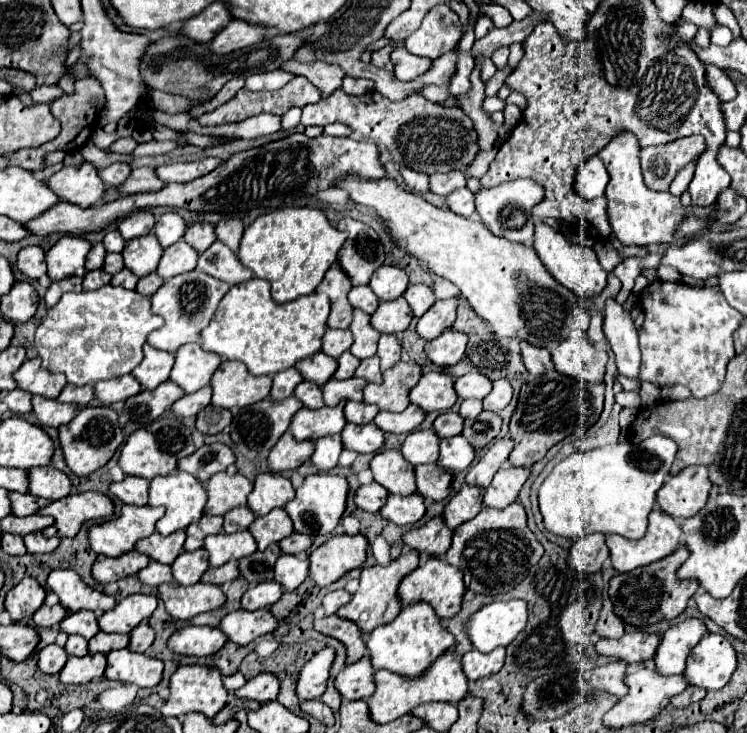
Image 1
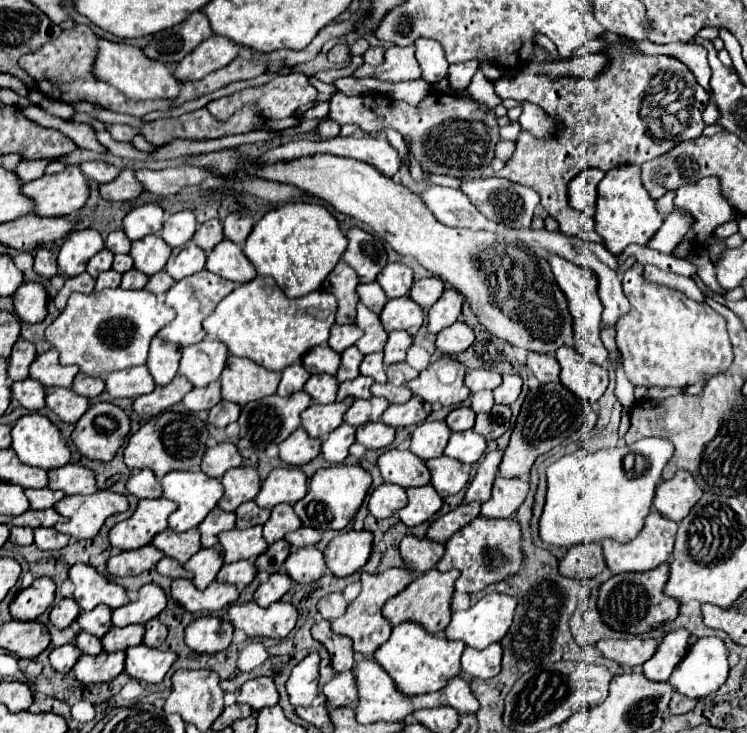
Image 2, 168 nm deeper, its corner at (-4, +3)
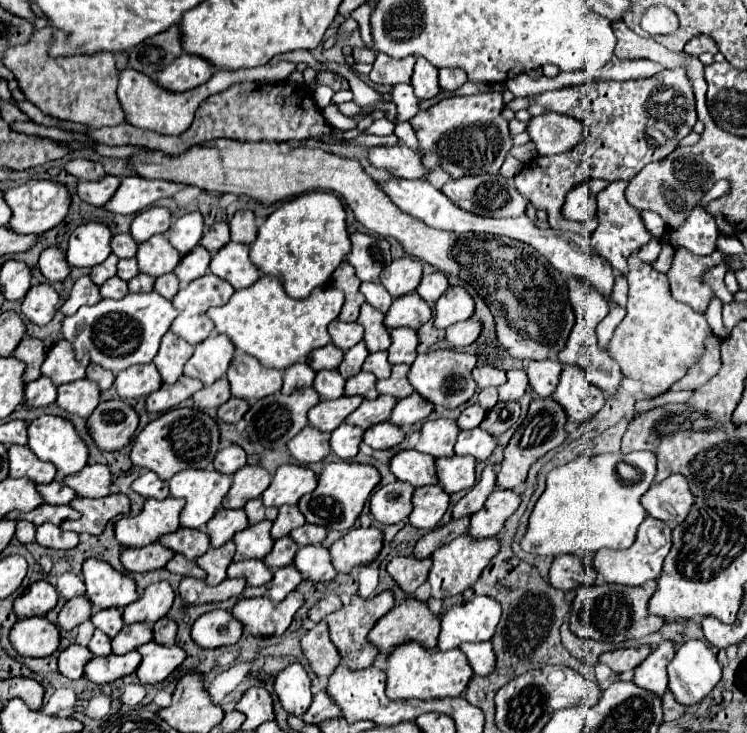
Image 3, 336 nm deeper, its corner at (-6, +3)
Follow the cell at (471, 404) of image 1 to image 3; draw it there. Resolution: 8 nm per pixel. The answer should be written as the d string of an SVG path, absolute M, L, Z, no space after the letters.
M496 388L480 390L480 394L478 394L478 404L480 404L484 410L492 410L496 402L498 402L498 392L496 392Z

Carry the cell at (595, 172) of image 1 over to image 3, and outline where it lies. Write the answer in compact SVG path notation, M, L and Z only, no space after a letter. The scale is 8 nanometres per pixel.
M588 182L576 184L576 188L572 188L566 194L566 202L562 206L562 212L564 212L564 218L578 220L578 222L586 222L596 216L596 198L590 192Z

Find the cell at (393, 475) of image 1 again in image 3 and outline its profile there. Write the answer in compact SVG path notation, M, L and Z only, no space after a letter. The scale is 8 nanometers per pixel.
M400 450L390 460L390 472L402 480L412 484L414 488L436 484L436 466L430 454L422 454L418 450Z

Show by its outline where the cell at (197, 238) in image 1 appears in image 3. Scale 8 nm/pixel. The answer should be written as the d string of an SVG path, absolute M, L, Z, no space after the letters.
M218 222L218 224L212 224L206 232L204 232L204 236L202 236L202 240L200 240L200 244L208 250L208 252L212 252L212 254L216 254L224 244L228 244L230 242L230 232L228 232L228 224L226 222Z

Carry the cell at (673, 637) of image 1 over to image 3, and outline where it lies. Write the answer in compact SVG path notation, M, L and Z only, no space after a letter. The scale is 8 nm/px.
M664 640L654 648L654 652L634 670L634 682L658 696L662 696L668 688L668 664L676 654L676 644L672 640Z

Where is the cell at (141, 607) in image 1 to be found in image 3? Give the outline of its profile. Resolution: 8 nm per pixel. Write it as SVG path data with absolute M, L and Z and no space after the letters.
M158 582L146 588L144 596L138 598L136 602L128 604L124 608L124 624L134 624L134 622L150 622L154 624L156 620L164 618L166 612L170 610L174 600L174 592L168 582Z

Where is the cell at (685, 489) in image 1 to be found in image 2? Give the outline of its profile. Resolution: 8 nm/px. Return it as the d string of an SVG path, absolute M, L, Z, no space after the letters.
M676 472L670 480L662 480L656 486L656 494L652 500L652 506L668 520L680 522L692 506L700 500L702 490L696 486L690 472Z

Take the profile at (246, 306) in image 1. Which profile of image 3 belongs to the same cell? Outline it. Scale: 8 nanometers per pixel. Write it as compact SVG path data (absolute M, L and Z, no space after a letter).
M262 276L248 288L236 290L228 304L210 308L206 314L216 324L220 334L226 334L236 348L258 358L268 368L286 370L288 366L302 362L312 350L322 348L330 342L328 324L338 318L344 304L342 292L330 286L320 286L304 300L290 298L280 280Z

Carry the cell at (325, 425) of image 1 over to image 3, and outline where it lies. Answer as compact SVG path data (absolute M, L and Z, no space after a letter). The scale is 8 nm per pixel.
M342 396L338 400L320 402L308 412L308 422L310 422L310 426L314 426L322 432L332 432L344 422L344 418L350 412L354 412L358 408L358 404L362 400L364 400L362 396L350 396L350 398Z

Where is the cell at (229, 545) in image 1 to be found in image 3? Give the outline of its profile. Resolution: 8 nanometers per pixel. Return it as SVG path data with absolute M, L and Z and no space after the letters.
M266 520L236 532L232 538L236 545L234 560L240 562L240 560L264 559L274 544L274 540L270 538L270 528L272 522Z

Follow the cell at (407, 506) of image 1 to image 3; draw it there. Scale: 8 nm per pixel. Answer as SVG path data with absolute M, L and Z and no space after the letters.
M440 484L422 486L422 488L414 490L412 504L414 504L414 510L408 516L410 524L416 528L432 530L442 520L444 512L448 510L450 496L444 492L444 488Z

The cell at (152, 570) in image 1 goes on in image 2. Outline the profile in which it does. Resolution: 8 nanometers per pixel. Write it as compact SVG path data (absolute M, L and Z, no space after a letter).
M162 558L158 564L156 564L158 572L162 576L168 576L168 578L192 578L192 574L188 570L184 570L184 566L172 558Z

